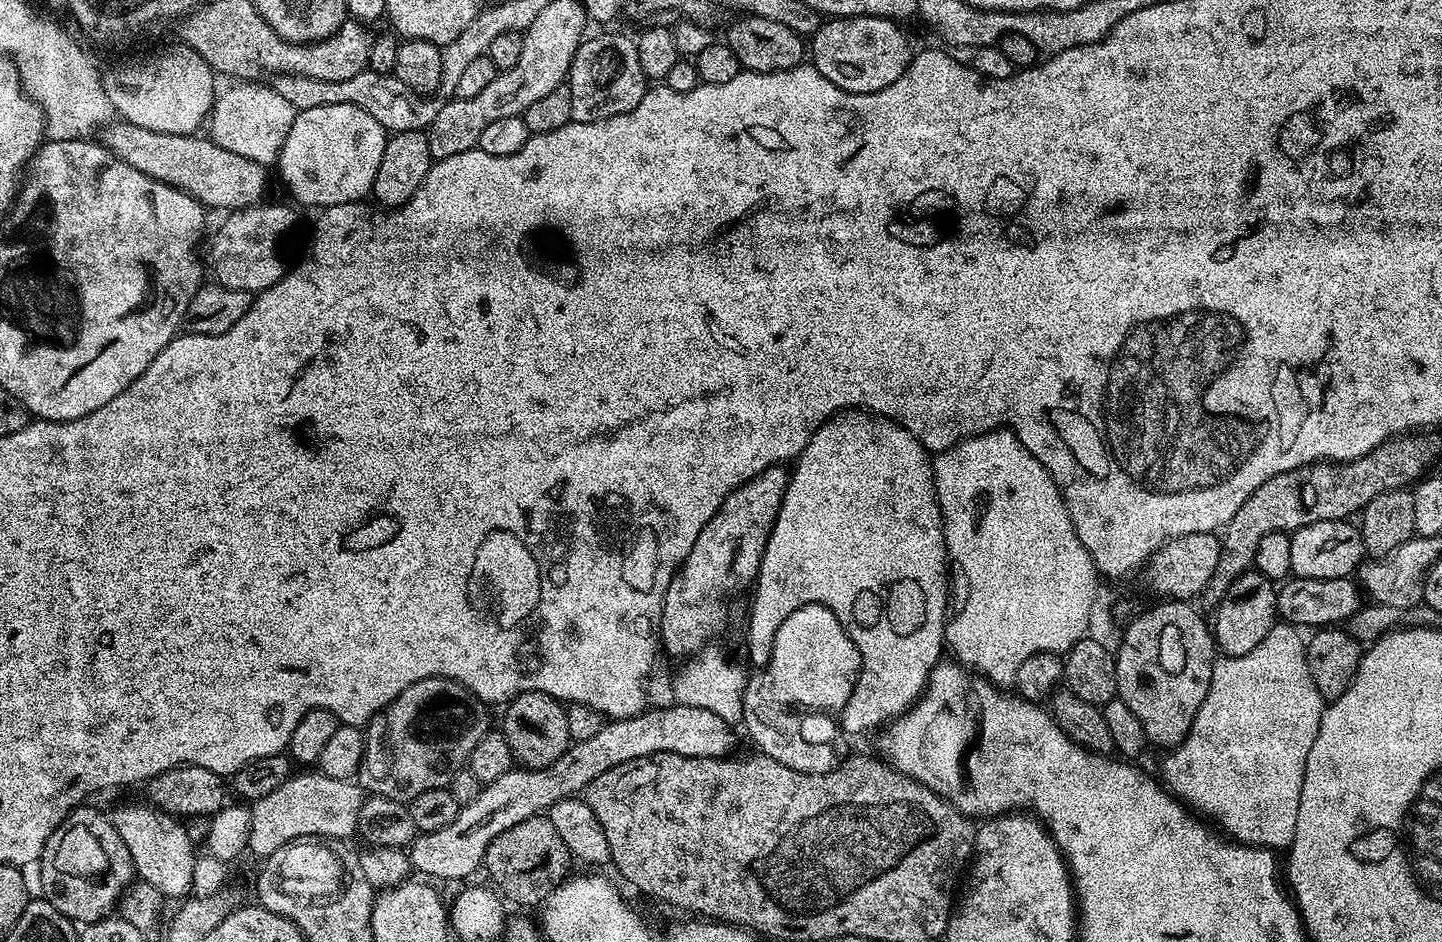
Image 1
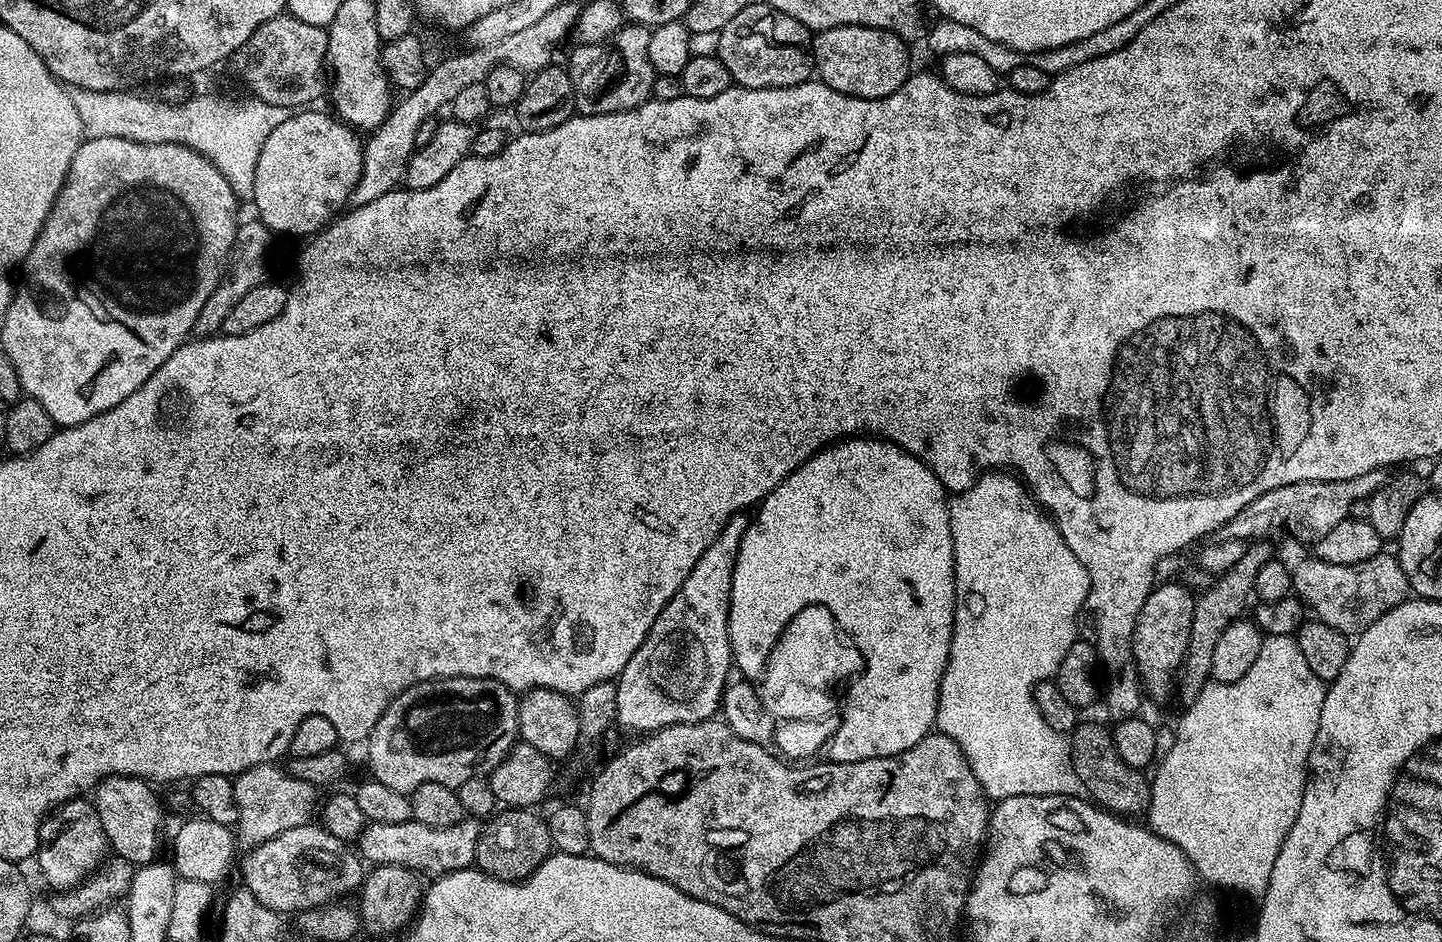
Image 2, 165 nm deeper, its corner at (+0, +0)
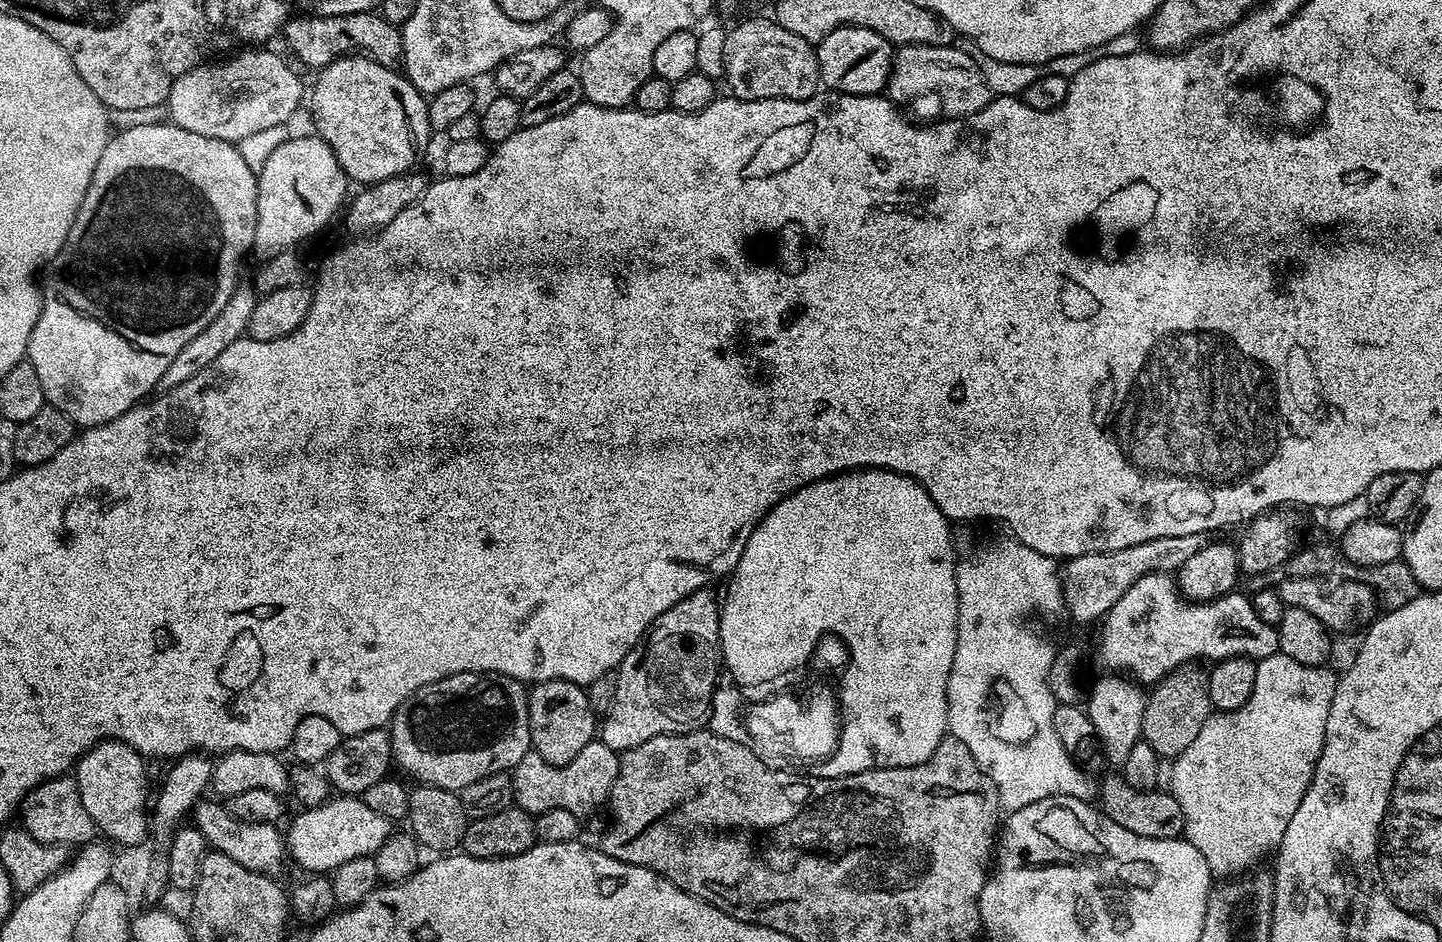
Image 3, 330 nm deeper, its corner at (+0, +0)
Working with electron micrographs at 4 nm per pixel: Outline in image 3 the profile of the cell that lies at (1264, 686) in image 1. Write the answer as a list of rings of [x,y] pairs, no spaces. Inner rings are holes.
[[[1276,652],[1273,656],[1259,661],[1256,666],[1256,677],[1254,678],[1254,694],[1238,710],[1233,712],[1217,711],[1208,717],[1208,721],[1198,730],[1194,742],[1182,750],[1182,754],[1171,761],[1172,783],[1170,791],[1172,797],[1178,802],[1180,813],[1184,819],[1183,835],[1206,858],[1206,866],[1210,866],[1213,877],[1235,878],[1249,870],[1255,869],[1256,864],[1264,855],[1275,853],[1282,842],[1282,834],[1286,834],[1286,826],[1290,826],[1290,818],[1294,818],[1294,810],[1302,802],[1306,790],[1312,781],[1312,775],[1316,769],[1318,758],[1322,754],[1322,746],[1326,738],[1326,718],[1330,718],[1330,702],[1334,702],[1336,693],[1337,673],[1332,673],[1328,666],[1315,668],[1314,666],[1302,666],[1302,662],[1294,662],[1294,658],[1286,658],[1286,654]]]

